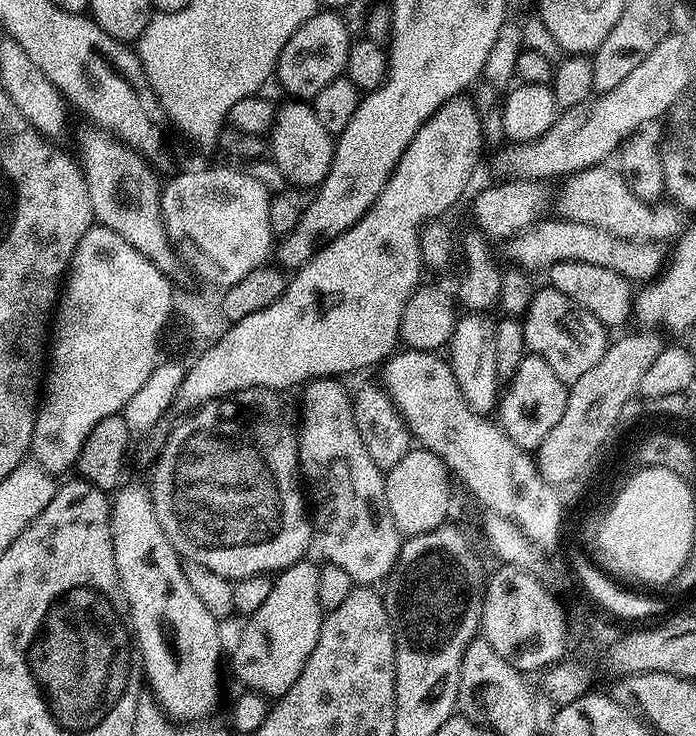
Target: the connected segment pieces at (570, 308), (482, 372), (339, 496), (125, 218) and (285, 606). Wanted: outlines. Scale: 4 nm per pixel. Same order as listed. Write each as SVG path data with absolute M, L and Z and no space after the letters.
M544 286L541 292L540 289L533 291L532 301L523 314L522 323L528 352L540 356L568 386L598 363L598 358L602 358L610 343L609 329L598 322L590 310L582 310L578 302L566 298L566 294L551 286Z
M465 311L457 319L452 339L446 345L446 359L452 365L452 373L458 382L458 390L466 398L470 410L488 414L497 407L502 391L501 377L498 374L498 357L494 347L496 320L482 312Z
M317 378L303 385L304 409L300 412L300 428L298 424L300 471L306 481L307 491L308 488L312 491L310 504L314 509L315 547L320 547L327 563L342 566L342 570L346 570L346 574L350 574L350 578L357 585L376 586L387 581L396 565L402 533L398 526L394 526L394 518L386 502L385 473L366 451L364 439L358 430L358 422L354 422L353 397L340 384L343 383L336 378Z
M91 122L76 132L76 144L80 147L78 163L84 170L86 186L90 190L90 206L97 225L114 230L138 254L142 254L164 276L176 278L182 269L182 261L172 246L164 225L164 215L160 209L162 180L156 177L149 161L128 144L111 136Z
M305 558L299 560L297 564L292 564L289 568L284 569L273 579L272 589L270 595L266 598L266 602L262 602L262 606L258 606L258 610L252 616L247 617L243 621L244 629L240 632L240 641L236 644L236 649L232 652L232 666L236 670L236 676L245 684L247 691L252 694L259 694L265 698L279 698L286 695L290 690L290 686L294 686L294 682L298 682L298 674L302 674L302 670L306 666L306 658L310 658L310 654L314 650L314 646L318 642L318 634L320 627L325 618L324 607L318 602L318 574L320 573L319 567L314 563L311 564L311 559Z

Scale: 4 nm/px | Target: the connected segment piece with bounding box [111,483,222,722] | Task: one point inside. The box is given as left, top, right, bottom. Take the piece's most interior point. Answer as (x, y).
(179, 640)

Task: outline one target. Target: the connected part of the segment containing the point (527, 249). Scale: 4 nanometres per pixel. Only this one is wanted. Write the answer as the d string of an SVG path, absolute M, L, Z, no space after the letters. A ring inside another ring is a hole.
M559 218L543 219L527 231L509 239L506 252L517 267L528 272L546 270L558 262L590 262L594 266L606 266L622 274L629 282L648 282L660 275L666 264L666 248L663 243L651 240L627 240L618 238L598 226L576 224L572 220ZM665 248L665 252L664 252Z

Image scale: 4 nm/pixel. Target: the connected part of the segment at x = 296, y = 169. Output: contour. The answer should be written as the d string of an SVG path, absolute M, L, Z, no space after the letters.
M292 98L287 102L289 104L281 103L276 109L276 120L270 133L270 159L293 189L312 190L322 183L330 170L334 136L326 130L326 126L322 126L322 122L318 122L318 114L311 103L299 98Z

